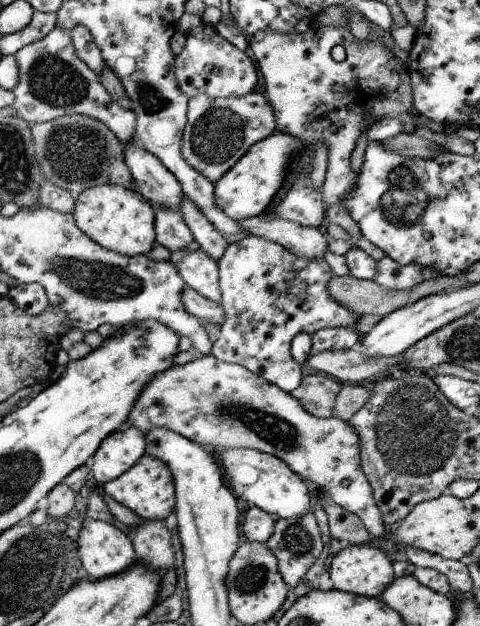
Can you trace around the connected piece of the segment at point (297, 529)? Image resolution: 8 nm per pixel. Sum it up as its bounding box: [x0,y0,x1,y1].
[265,508,324,587]

